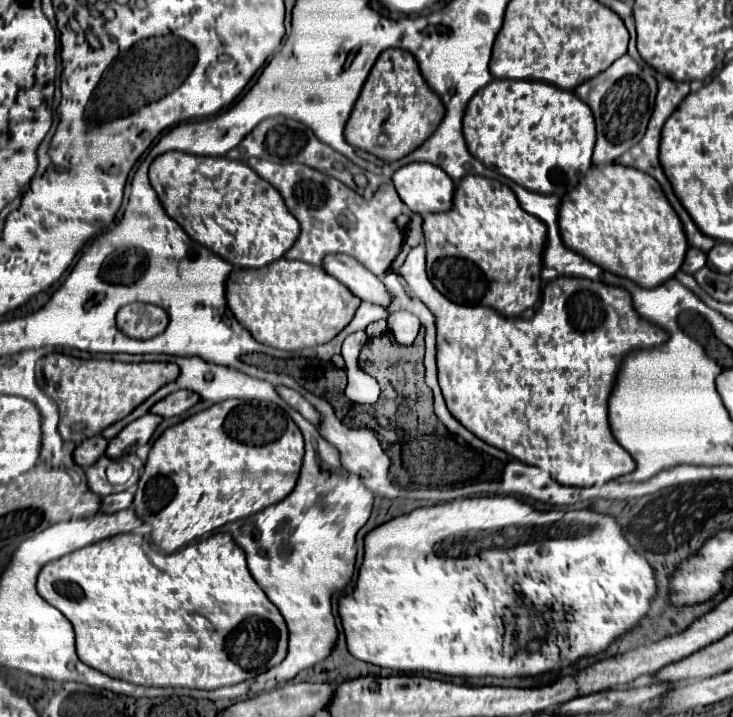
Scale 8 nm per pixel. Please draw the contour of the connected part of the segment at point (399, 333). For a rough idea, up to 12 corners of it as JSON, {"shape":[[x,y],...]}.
{"shape":[[409,311],[387,319],[399,345],[411,345],[419,319]]}

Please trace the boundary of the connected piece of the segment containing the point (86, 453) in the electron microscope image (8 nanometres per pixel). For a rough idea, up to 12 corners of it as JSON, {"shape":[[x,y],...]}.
{"shape":[[103,435],[85,439],[75,447],[73,459],[87,467],[105,455],[107,439]]}

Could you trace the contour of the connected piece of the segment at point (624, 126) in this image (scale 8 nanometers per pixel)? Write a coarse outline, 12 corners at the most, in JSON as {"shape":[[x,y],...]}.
{"shape":[[623,55],[575,95],[595,115],[593,163],[645,135],[657,81]]}

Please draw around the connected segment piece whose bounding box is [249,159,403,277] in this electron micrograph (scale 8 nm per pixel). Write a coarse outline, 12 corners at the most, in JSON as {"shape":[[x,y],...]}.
{"shape":[[251,159],[301,235],[287,259],[345,253],[377,277],[403,243],[393,183],[367,201],[299,163]]}

